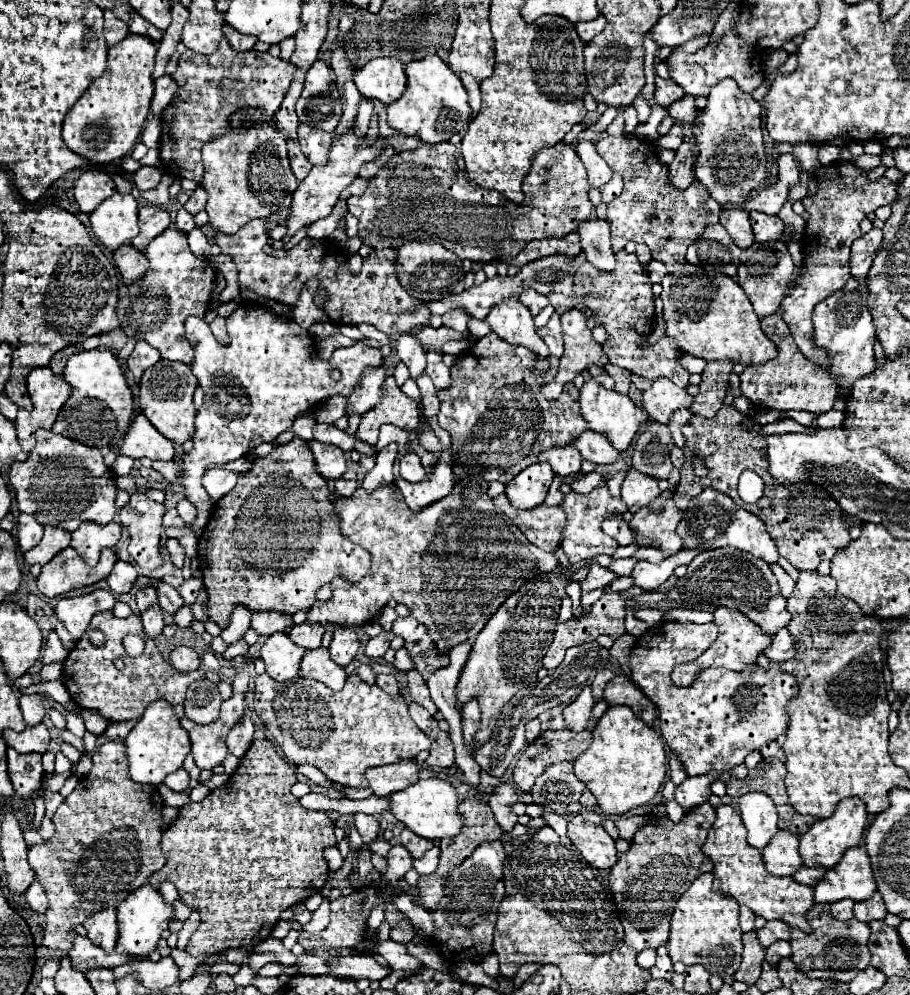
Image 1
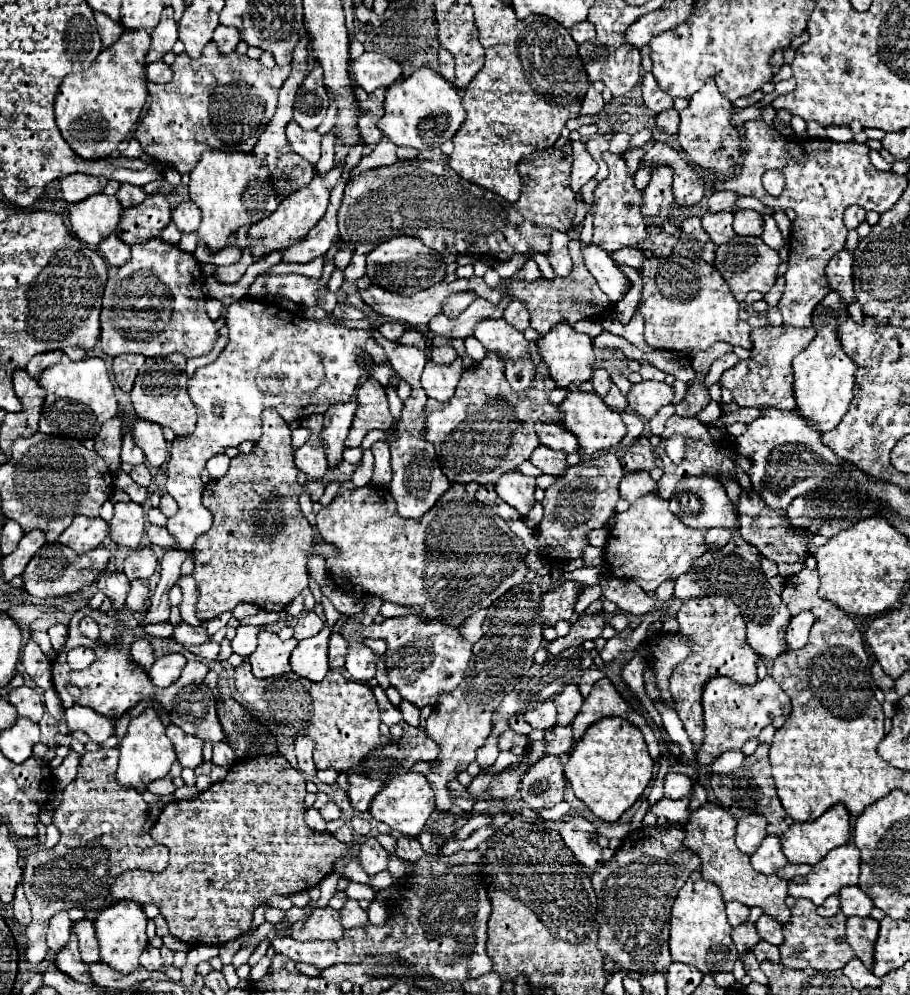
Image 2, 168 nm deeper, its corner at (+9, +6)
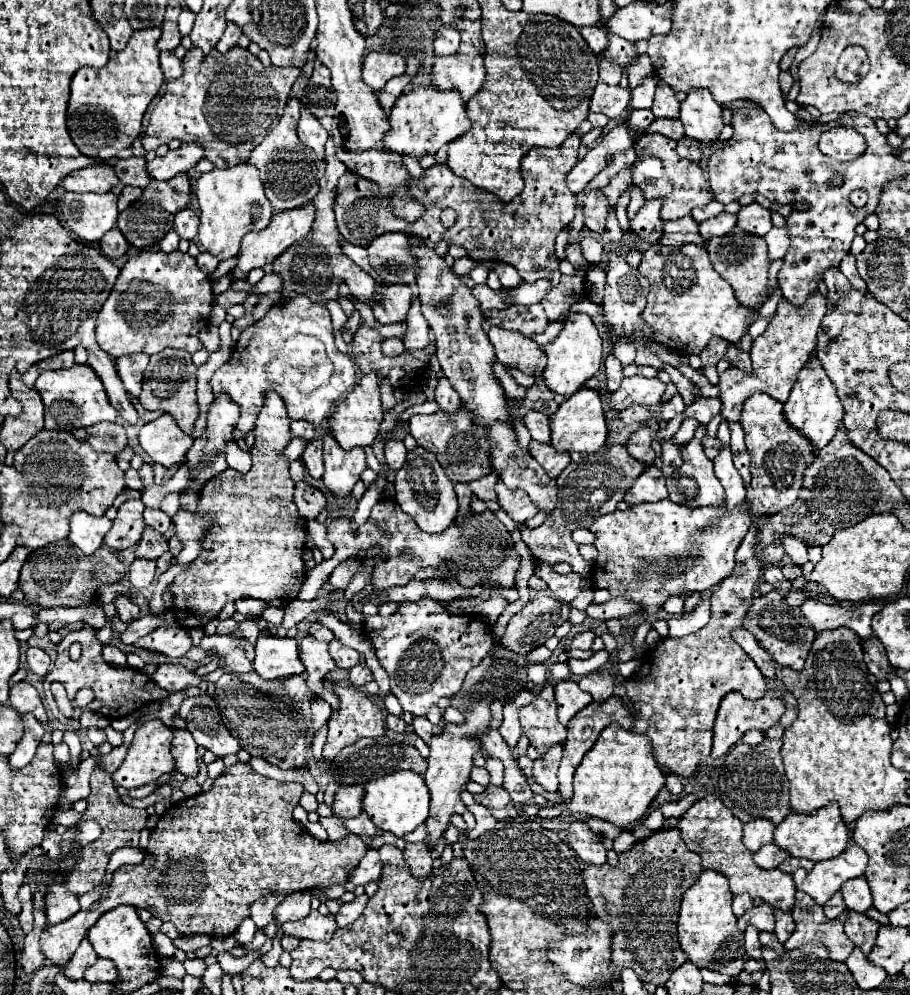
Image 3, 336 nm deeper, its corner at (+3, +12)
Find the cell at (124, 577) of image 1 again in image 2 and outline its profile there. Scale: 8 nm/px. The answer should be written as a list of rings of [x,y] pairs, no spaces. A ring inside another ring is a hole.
[[[103,573],[97,581],[99,591],[105,593],[105,597],[111,599],[111,609],[121,613],[125,611],[125,597],[129,593],[129,579],[125,573]]]

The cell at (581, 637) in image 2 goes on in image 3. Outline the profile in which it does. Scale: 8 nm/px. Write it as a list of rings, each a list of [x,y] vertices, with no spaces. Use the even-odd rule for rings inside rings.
[[[585,629],[581,633],[577,633],[571,641],[571,649],[591,649],[591,643],[595,639],[595,631],[593,629]]]

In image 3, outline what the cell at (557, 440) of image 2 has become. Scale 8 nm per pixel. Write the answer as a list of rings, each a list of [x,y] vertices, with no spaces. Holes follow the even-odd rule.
[[[529,411],[525,415],[525,425],[531,431],[531,437],[539,443],[549,443],[551,441],[551,429],[549,429],[549,419],[543,413]]]

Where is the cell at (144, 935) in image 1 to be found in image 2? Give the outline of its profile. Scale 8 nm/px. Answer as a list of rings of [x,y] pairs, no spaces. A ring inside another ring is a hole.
[[[119,901],[117,905],[111,905],[109,909],[101,909],[93,925],[95,925],[101,961],[121,973],[135,971],[139,967],[139,957],[147,947],[147,935],[145,935],[147,917],[143,909],[133,901]]]

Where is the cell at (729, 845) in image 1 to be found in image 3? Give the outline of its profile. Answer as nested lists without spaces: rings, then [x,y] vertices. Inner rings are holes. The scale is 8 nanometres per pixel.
[[[705,795],[693,807],[689,807],[683,813],[683,817],[679,819],[677,829],[681,831],[681,839],[687,843],[687,847],[701,855],[705,869],[723,873],[731,881],[733,895],[749,893],[753,899],[759,897],[765,903],[769,903],[781,911],[793,909],[795,893],[797,893],[797,889],[793,885],[793,877],[779,869],[765,871],[755,865],[753,853],[749,853],[741,841],[743,823],[737,817],[733,817],[733,813],[723,805],[723,801],[717,795]]]

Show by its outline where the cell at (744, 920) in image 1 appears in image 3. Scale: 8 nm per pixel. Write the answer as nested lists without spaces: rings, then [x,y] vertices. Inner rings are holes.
[[[737,895],[737,897],[733,897],[733,913],[737,917],[741,917],[751,907],[753,907],[753,899],[749,895]]]

